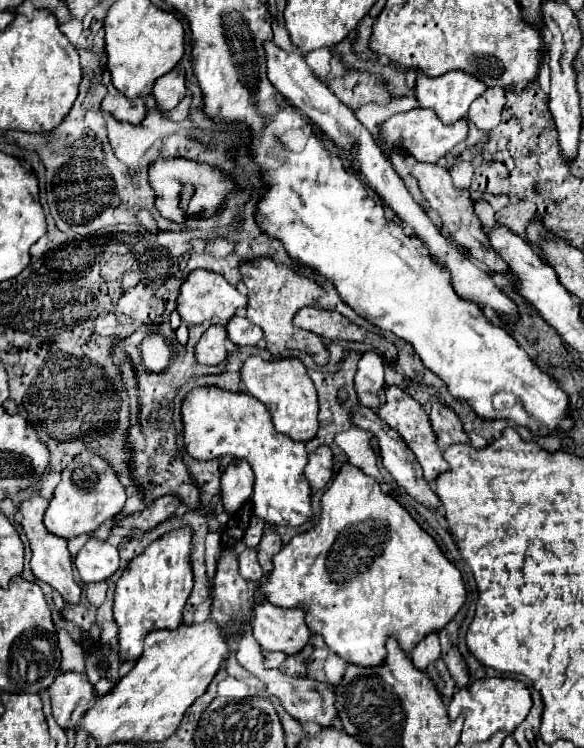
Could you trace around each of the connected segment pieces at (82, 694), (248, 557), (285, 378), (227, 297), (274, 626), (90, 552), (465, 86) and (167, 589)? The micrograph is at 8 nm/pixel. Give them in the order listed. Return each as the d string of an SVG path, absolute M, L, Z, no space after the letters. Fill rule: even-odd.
M57 672L53 684L49 686L49 698L57 724L63 730L77 728L81 716L93 704L93 696L93 686L85 674Z
M241 548L241 552L239 552L239 574L251 582L261 580L263 570L257 562L257 550L255 548Z
M251 356L241 368L241 380L247 392L267 406L267 410L273 416L273 424L277 432L287 434L293 440L303 440L303 442L309 442L315 438L319 430L317 392L301 360L285 358L277 362L265 362L259 356Z
M193 270L181 286L181 294L177 298L177 312L189 324L203 324L209 320L229 322L239 308L245 308L245 304L247 304L247 298L239 294L239 290L231 286L221 274L215 274L209 270Z
M263 602L255 608L253 636L263 650L279 650L291 656L305 648L311 632L305 624L305 612L301 612L301 608L283 610Z
M89 538L87 544L79 550L75 558L79 576L85 584L89 582L101 582L111 578L119 568L119 550L97 538Z
M417 72L417 100L419 106L431 108L443 124L461 120L469 106L487 90L483 82L467 72L447 72L431 78Z
M189 526L163 534L159 540L151 542L139 556L135 556L117 580L113 616L119 626L121 660L137 660L143 652L143 640L149 632L179 628L183 606L193 588L191 538L193 530Z

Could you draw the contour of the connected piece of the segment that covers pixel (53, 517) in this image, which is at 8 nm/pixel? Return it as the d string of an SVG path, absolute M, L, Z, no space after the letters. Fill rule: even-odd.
M85 450L73 458L71 464L61 472L61 482L57 484L49 508L45 512L45 528L61 538L75 538L79 534L89 534L97 530L103 522L113 520L125 506L125 488L117 478L117 472L99 454Z

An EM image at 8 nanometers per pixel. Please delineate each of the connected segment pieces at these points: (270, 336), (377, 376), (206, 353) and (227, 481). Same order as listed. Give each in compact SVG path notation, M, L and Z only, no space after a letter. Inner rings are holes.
M269 256L243 262L241 274L243 274L243 284L249 288L247 318L265 332L267 350L273 356L279 356L283 350L301 350L301 352L315 356L319 366L325 366L329 360L327 344L317 334L301 330L293 324L293 316L297 314L297 310L305 306L315 306L317 298L323 296L325 290L315 280L297 274L297 270L291 266L277 264Z
M367 352L359 360L359 370L355 374L355 392L359 404L371 410L379 410L383 404L385 380L383 380L383 358L375 352Z
M213 324L195 346L197 362L209 364L209 366L217 366L217 364L225 362L225 358L229 354L227 348L225 348L225 340L227 340L225 326L223 324Z
M233 460L221 476L221 500L225 512L237 512L253 492L253 470L245 460Z

